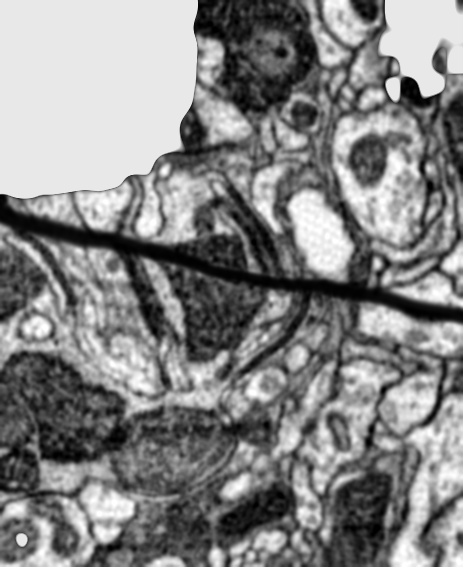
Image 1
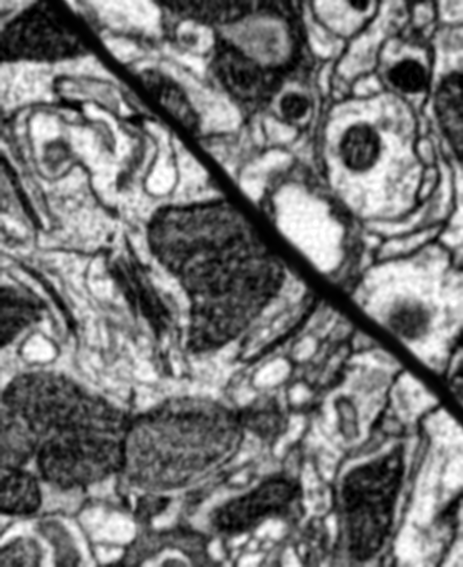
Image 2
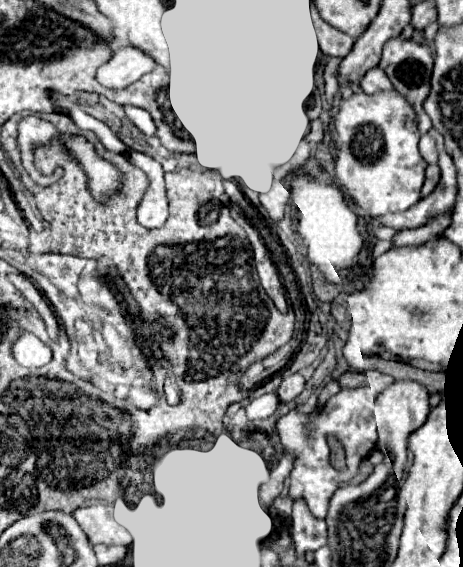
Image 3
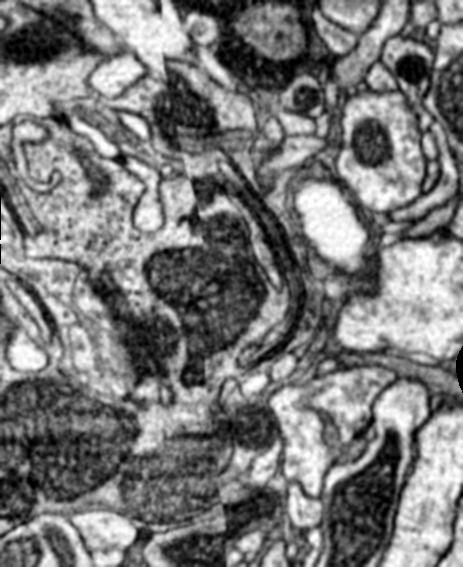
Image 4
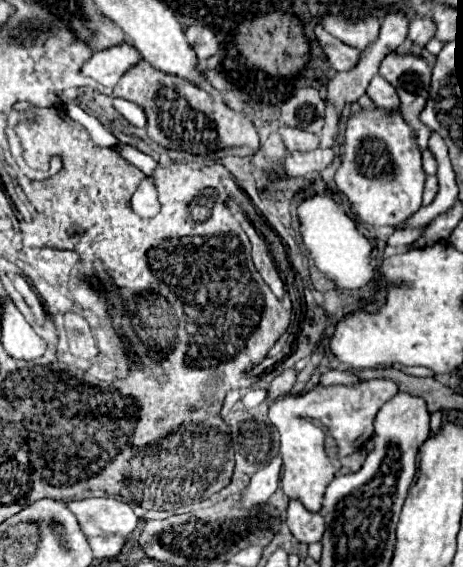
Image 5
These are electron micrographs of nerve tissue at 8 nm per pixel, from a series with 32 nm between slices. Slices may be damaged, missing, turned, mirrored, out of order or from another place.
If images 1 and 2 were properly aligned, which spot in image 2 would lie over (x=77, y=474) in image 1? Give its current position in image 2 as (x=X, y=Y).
(x=79, y=495)

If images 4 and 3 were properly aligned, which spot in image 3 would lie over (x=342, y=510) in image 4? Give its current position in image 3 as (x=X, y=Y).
(x=347, y=532)

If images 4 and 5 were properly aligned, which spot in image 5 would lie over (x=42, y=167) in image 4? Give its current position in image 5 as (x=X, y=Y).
(x=41, y=154)

